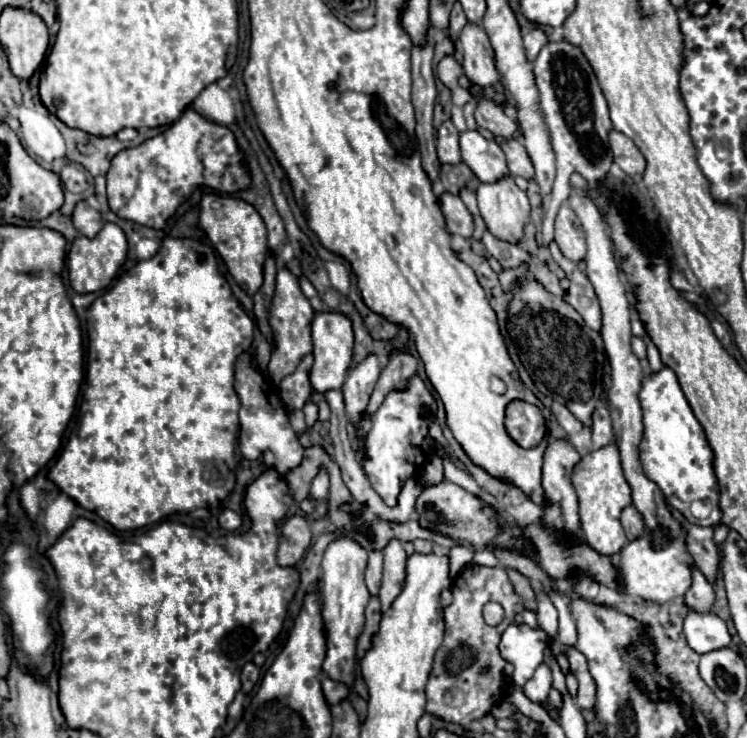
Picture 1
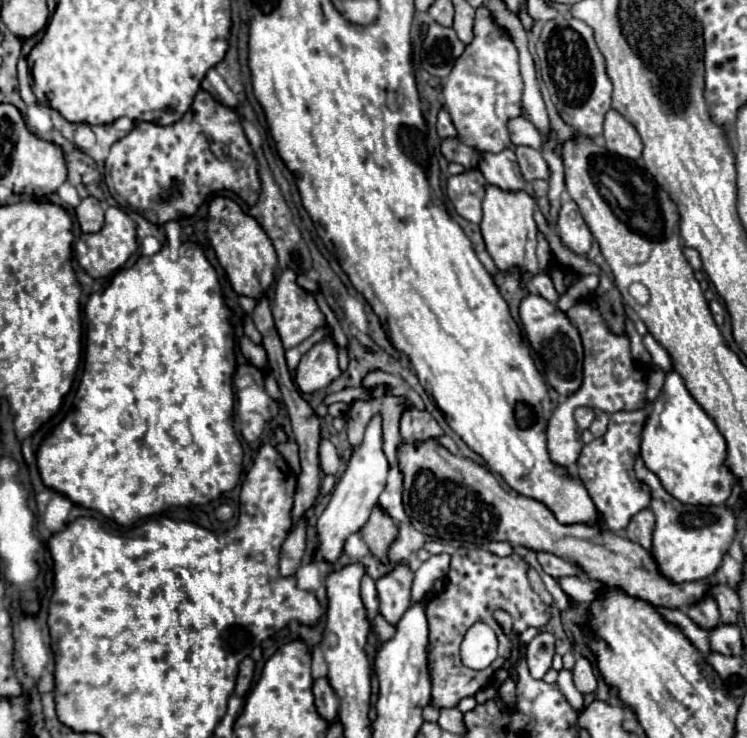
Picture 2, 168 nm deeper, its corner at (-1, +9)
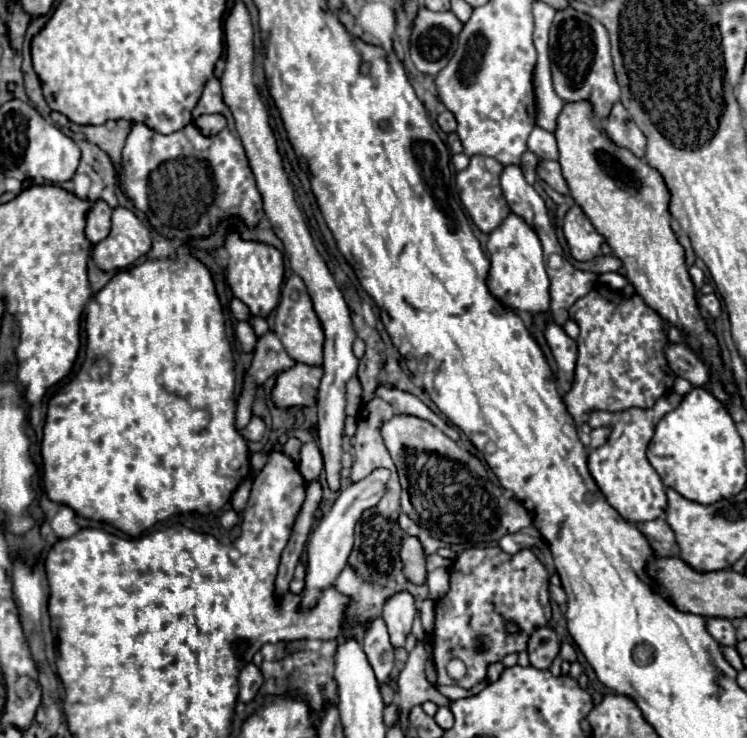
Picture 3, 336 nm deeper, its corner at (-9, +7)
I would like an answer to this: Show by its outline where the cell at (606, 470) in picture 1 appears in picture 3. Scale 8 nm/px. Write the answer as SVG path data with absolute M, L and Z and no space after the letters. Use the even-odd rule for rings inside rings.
M670 392L670 394L662 396L662 400L658 400L658 404L654 404L648 410L628 408L628 410L620 412L616 424L612 426L612 434L610 434L608 442L604 446L592 450L588 456L590 474L596 480L602 494L606 496L608 504L622 518L626 518L634 524L646 522L646 520L656 520L664 514L664 508L666 508L664 484L662 484L660 476L654 472L654 468L650 466L648 458L646 458L646 448L648 448L650 438L654 436L654 428L656 428L658 420L664 414L672 412L680 402L682 402L682 396L676 392Z

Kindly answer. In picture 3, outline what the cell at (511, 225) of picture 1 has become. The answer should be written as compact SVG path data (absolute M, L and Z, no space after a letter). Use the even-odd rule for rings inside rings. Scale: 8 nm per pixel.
M510 214L488 240L490 252L490 272L488 272L488 288L496 300L500 300L506 308L514 312L548 312L550 310L550 294L548 294L548 274L542 256L542 244L536 232L516 214Z

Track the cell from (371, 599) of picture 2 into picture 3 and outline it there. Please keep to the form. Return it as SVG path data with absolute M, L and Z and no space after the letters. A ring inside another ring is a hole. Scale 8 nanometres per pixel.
M374 618L368 624L362 648L364 648L364 654L368 658L370 668L374 670L378 686L382 686L388 680L392 666L394 666L394 648L390 644L386 624L382 618Z

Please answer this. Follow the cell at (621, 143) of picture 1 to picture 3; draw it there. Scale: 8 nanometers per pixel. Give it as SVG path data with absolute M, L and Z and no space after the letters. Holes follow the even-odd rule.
M616 102L612 106L608 118L604 120L604 130L618 146L628 148L638 158L644 156L646 136L642 136L642 132L638 130L638 126L634 124L634 120L630 118L630 114L626 112L626 108L620 102Z

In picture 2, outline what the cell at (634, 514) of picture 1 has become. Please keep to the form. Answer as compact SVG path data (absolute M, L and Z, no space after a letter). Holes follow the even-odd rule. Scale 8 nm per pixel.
M644 508L636 516L632 516L630 524L626 526L626 538L648 550L652 544L652 528L654 528L654 514L652 510Z

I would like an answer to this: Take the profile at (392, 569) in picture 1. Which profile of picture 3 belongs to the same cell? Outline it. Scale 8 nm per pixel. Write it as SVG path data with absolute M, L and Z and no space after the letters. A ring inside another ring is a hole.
M398 592L384 604L384 622L390 634L390 644L394 648L404 646L404 640L412 630L414 616L416 616L416 602L408 592Z

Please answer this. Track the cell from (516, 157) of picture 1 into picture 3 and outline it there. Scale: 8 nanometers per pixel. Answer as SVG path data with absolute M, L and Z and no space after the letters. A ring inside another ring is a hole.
M540 160L538 168L536 168L536 174L538 178L542 178L548 186L552 186L558 194L564 194L568 196L568 184L562 176L562 170L560 170L560 164L556 160Z

